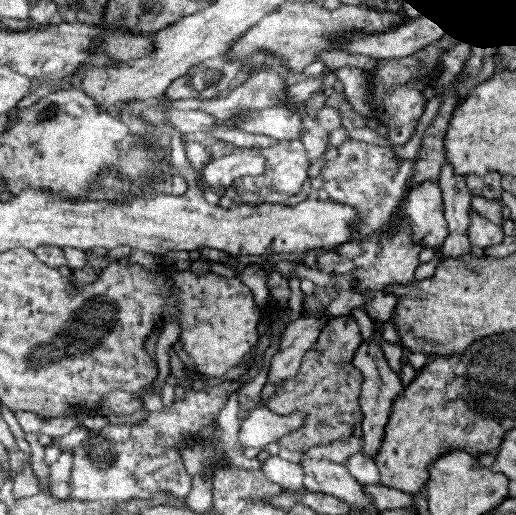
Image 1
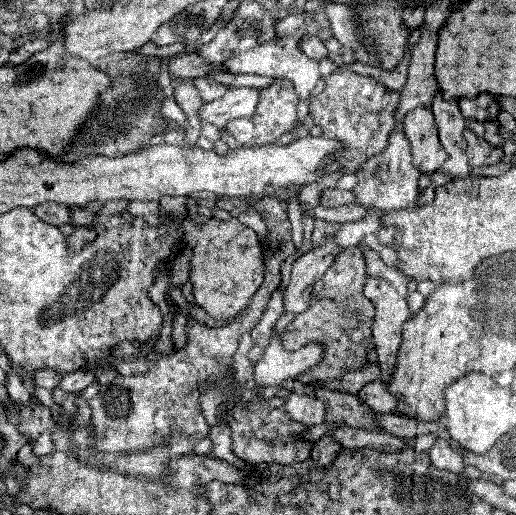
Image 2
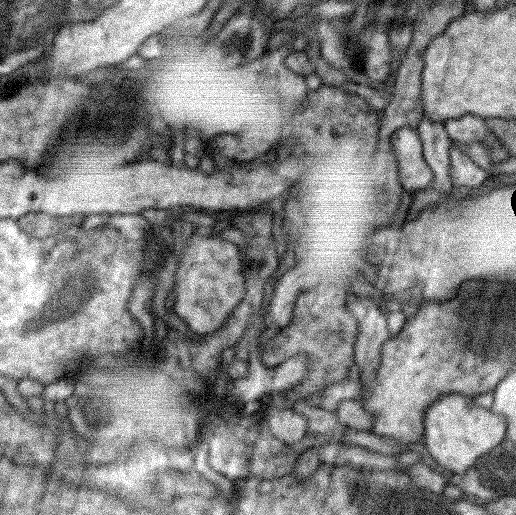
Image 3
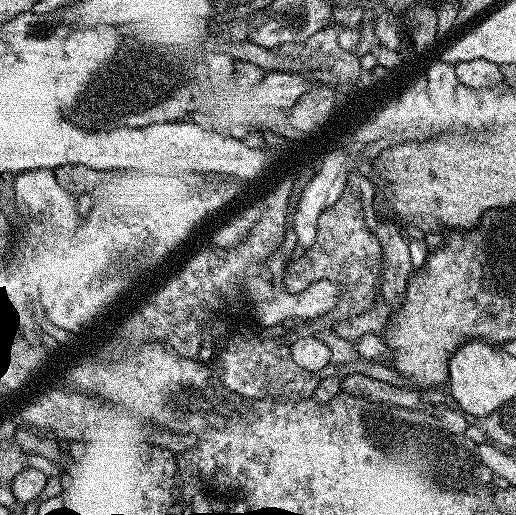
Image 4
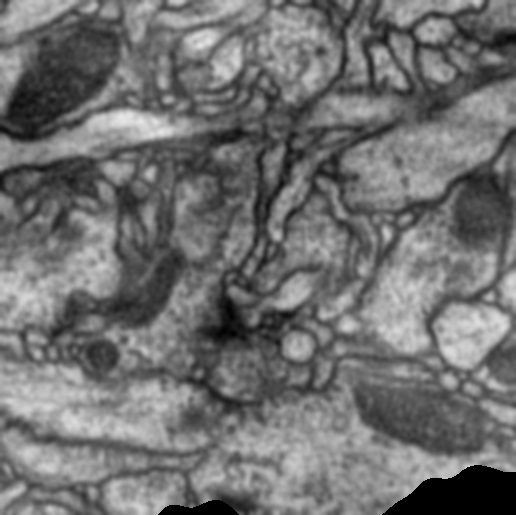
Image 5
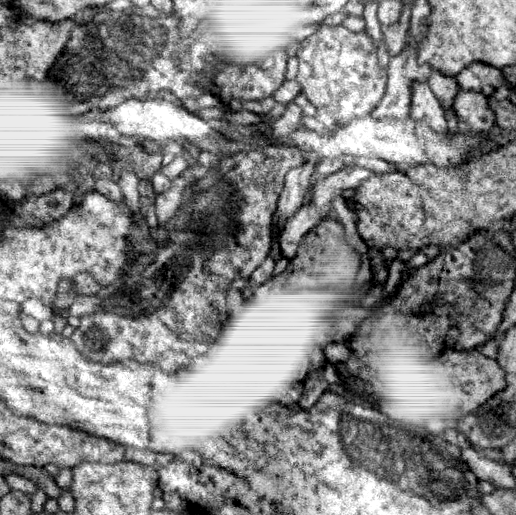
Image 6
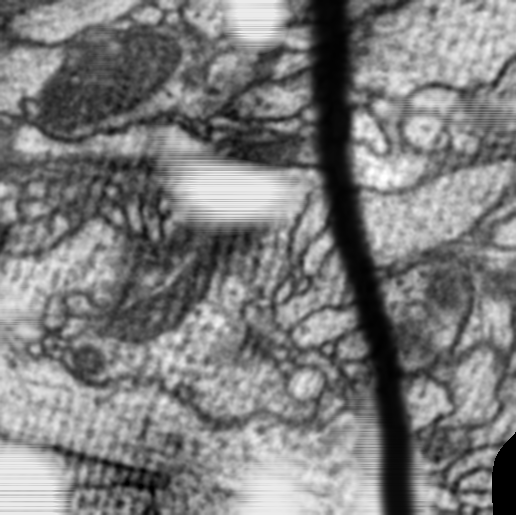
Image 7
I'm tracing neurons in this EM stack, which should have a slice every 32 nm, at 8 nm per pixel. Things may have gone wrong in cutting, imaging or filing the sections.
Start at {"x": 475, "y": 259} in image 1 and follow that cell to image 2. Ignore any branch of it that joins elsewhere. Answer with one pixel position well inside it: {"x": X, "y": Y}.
{"x": 472, "y": 220}

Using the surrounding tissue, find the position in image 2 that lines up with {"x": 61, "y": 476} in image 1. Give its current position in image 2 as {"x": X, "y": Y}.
{"x": 80, "y": 431}

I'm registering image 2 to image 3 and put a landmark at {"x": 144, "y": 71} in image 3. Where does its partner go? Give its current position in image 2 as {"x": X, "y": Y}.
{"x": 157, "y": 58}

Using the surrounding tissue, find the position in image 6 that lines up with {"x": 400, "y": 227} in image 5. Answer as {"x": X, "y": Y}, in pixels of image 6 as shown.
{"x": 411, "y": 265}

